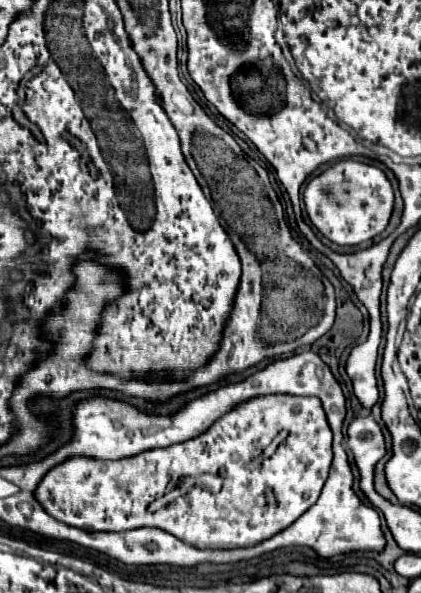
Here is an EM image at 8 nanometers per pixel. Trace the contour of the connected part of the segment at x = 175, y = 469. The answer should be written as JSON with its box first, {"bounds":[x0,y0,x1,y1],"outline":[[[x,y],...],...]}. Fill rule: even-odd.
{"bounds":[36,396,332,550],"outline":[[[260,396],[222,416],[210,432],[188,440],[188,444],[142,452],[132,460],[108,462],[80,456],[66,460],[44,476],[36,488],[36,498],[50,516],[82,530],[126,532],[152,526],[200,550],[236,550],[276,536],[314,506],[328,478],[330,462],[332,432],[318,398]],[[280,432],[288,432],[288,436],[276,452],[262,460],[258,470],[248,470],[246,466],[262,456]],[[202,472],[228,474],[228,482],[222,482],[218,494],[188,492],[160,510],[150,508],[180,478]]]}

